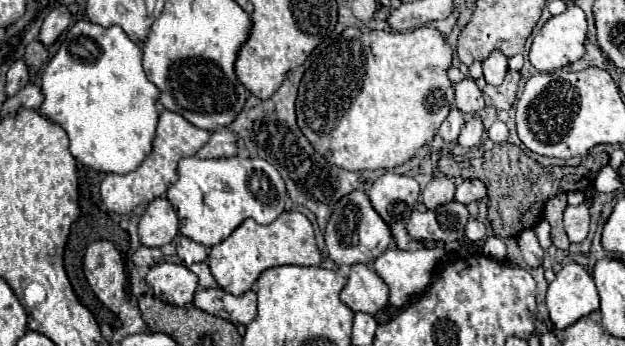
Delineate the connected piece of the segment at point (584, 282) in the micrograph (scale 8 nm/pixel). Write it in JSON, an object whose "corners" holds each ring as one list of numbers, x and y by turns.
{"corners":[[578,263,564,265,556,273,556,279,550,283,550,287,546,291,546,307,550,313,550,321,554,323,556,329,566,329,572,323,576,323,580,317,584,317,592,311,598,311,598,291,596,291,596,285,594,285,590,273]]}

